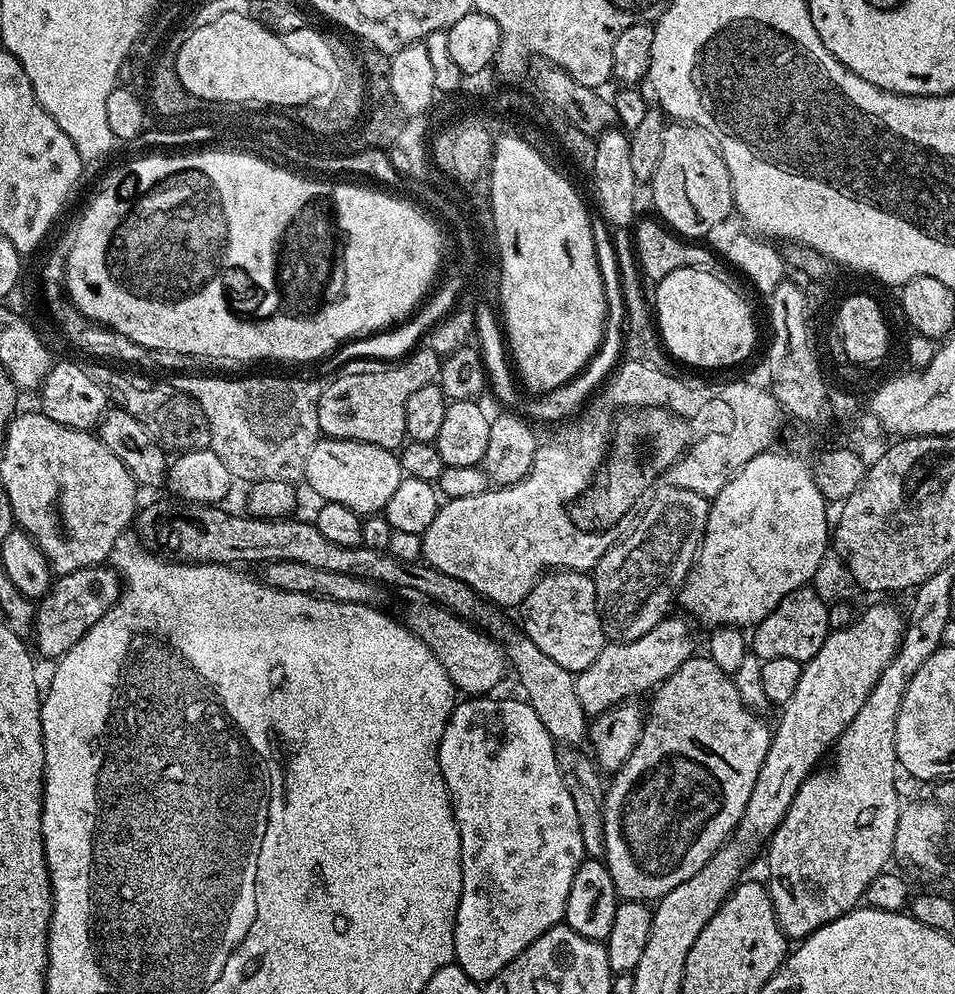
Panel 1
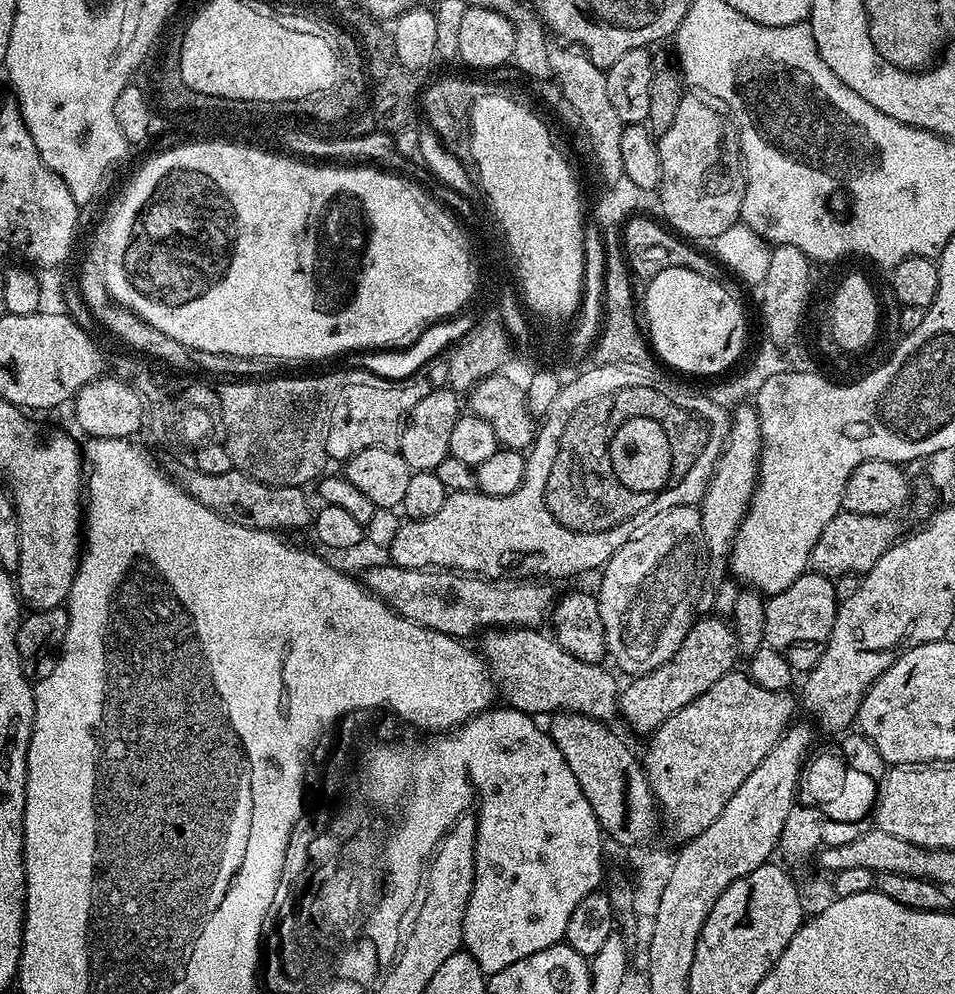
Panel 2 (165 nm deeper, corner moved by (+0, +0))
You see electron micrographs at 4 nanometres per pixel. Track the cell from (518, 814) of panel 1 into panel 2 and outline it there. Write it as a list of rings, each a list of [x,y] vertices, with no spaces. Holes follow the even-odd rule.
[[[493,706],[487,712],[477,712],[463,724],[439,734],[428,734],[423,738],[424,744],[413,743],[406,750],[394,753],[384,764],[382,778],[386,782],[389,794],[402,794],[403,800],[409,802],[448,801],[458,803],[465,796],[475,801],[478,807],[476,814],[476,849],[474,850],[474,886],[470,890],[470,902],[466,902],[466,914],[462,922],[463,951],[469,952],[484,971],[485,977],[491,978],[506,966],[514,966],[514,962],[522,962],[522,958],[530,958],[530,954],[538,954],[538,950],[546,950],[550,946],[561,943],[566,934],[566,922],[570,922],[570,914],[574,914],[574,906],[582,902],[591,892],[601,887],[606,876],[604,868],[604,844],[602,829],[590,802],[586,802],[586,794],[582,794],[582,786],[578,786],[578,778],[566,766],[566,758],[562,758],[562,750],[554,743],[551,735],[535,724],[533,717],[527,712],[507,706]]]

